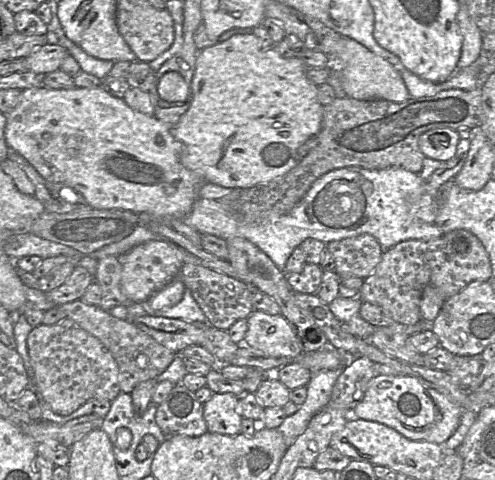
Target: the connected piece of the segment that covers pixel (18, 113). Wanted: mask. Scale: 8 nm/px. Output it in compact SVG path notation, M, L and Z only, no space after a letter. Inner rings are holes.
M44 86L28 88L21 91L17 105L6 114L5 140L8 148L23 156L36 171L47 181L70 187L83 195L86 203L93 209L119 209L134 213L147 213L155 221L169 221L172 228L189 239L195 246L201 247L201 235L195 228L183 222L191 211L199 196L201 187L207 181L198 173L187 169L180 159L181 144L174 138L172 127L158 120L155 116L147 116L130 108L123 99L112 96L105 87L71 89L51 89Z

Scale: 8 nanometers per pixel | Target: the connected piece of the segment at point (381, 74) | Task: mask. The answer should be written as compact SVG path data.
M349 37L344 38L344 50L331 61L331 66L338 66L342 89L348 97L363 101L387 100L396 103L410 99L401 71Z

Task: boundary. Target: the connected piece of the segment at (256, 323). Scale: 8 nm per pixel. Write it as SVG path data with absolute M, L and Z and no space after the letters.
M253 311L247 321L245 346L260 350L270 357L290 360L303 354L294 330L282 315Z

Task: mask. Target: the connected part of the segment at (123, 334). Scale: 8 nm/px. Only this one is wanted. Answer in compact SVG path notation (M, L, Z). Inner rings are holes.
M24 285L24 294L28 302L38 309L46 312L54 307L66 314L66 318L72 319L82 329L92 334L111 352L119 368L119 385L123 393L129 393L147 380L156 379L173 362L176 354L165 346L156 342L151 336L140 331L132 322L126 319L118 319L100 306L88 305L81 300L56 305L50 301L46 294L38 289L31 289Z

